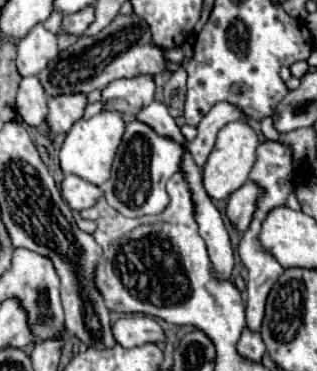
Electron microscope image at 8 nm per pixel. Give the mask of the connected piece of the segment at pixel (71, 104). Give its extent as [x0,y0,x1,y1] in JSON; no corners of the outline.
[47,95,87,133]

